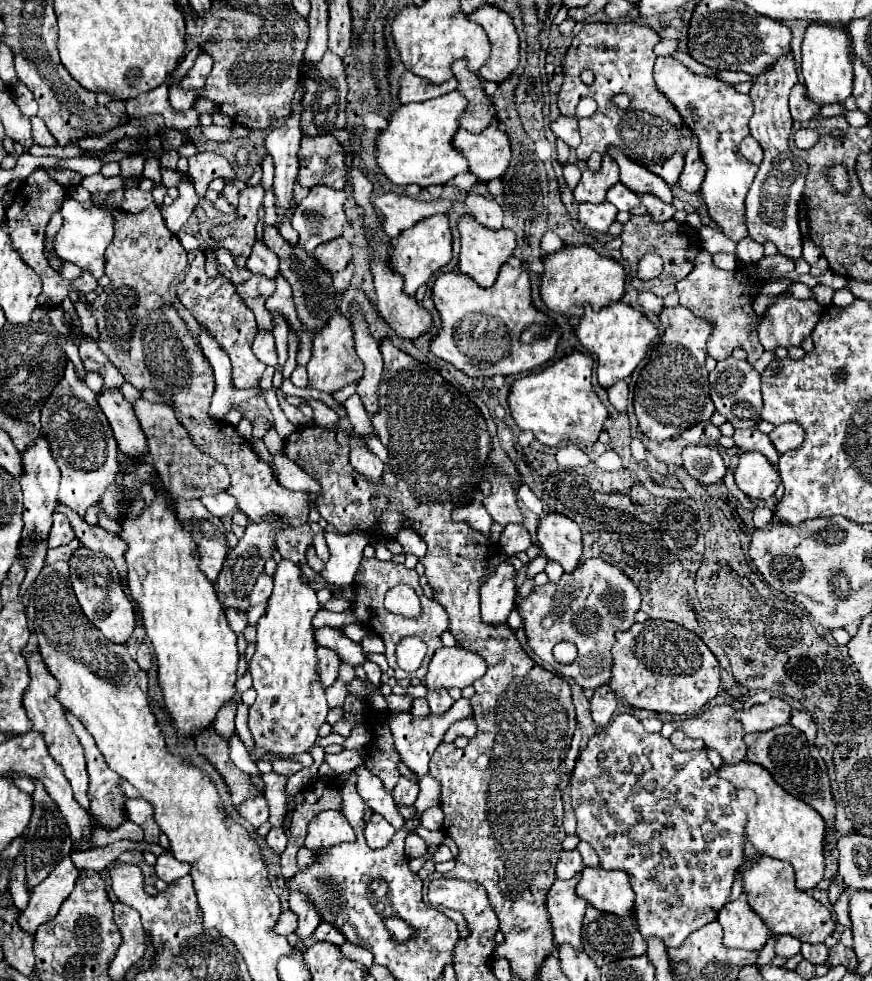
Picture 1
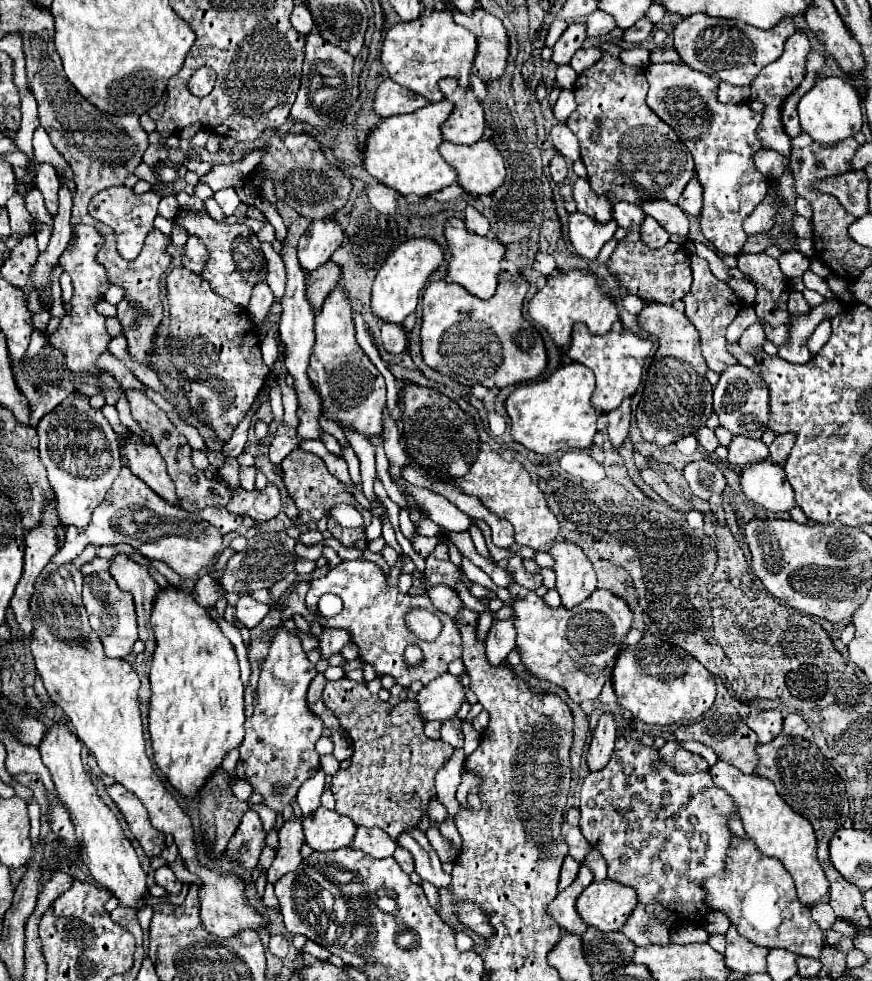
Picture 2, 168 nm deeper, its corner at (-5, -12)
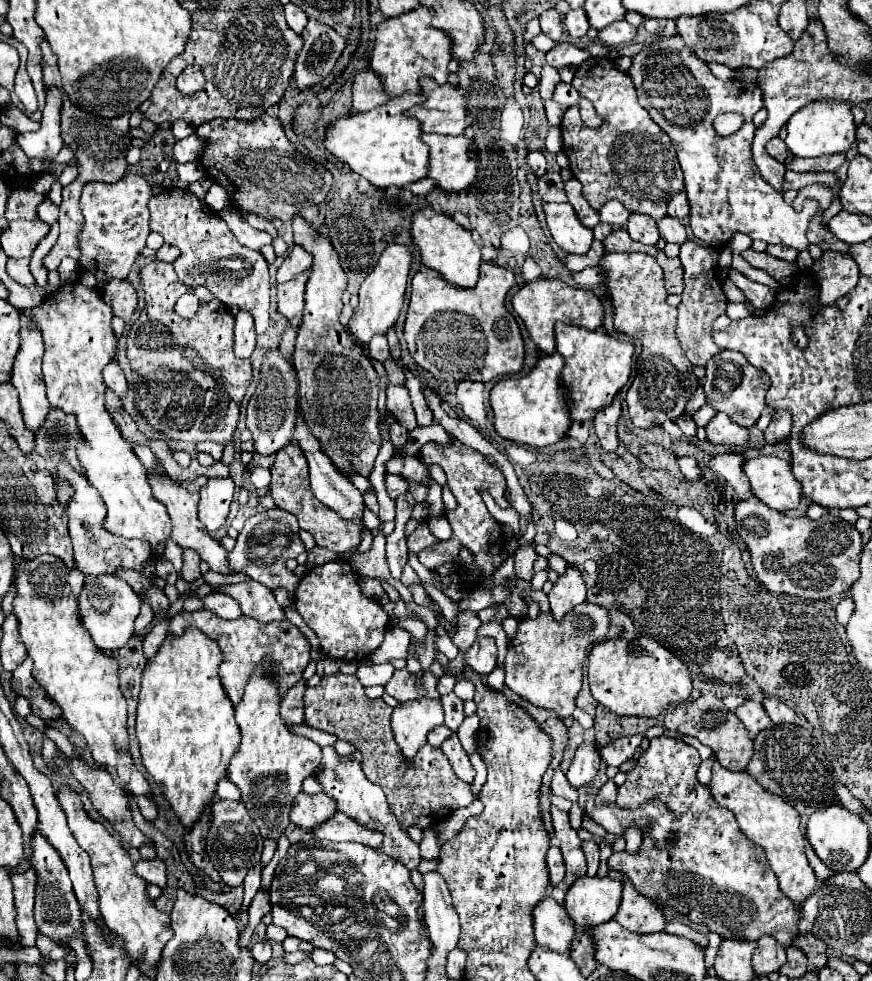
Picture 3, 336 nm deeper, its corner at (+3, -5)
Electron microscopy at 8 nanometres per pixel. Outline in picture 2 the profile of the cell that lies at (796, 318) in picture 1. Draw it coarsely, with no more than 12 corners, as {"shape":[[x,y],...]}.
{"shape":[[739,254],[737,268],[755,280],[755,312],[765,338],[789,342],[789,282],[777,260]]}

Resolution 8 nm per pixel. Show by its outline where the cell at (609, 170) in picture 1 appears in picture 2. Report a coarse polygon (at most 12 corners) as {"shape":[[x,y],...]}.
{"shape":[[577,178],[573,198],[577,212],[601,224],[611,220],[609,196],[597,196],[587,178]]}

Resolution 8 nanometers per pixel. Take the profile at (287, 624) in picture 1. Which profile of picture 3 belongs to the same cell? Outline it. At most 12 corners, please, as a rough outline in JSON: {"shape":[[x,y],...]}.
{"shape":[[267,669],[235,707],[227,777],[277,843],[321,747],[289,733]]}

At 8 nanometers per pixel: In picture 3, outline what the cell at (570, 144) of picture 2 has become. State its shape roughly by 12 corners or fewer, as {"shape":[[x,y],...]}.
{"shape":[[551,127],[545,139],[549,153],[559,153],[561,147],[561,131]]}

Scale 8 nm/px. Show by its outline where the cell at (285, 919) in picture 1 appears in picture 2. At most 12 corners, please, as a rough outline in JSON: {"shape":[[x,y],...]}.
{"shape":[[273,934],[269,952],[285,958],[289,952],[287,936]]}

